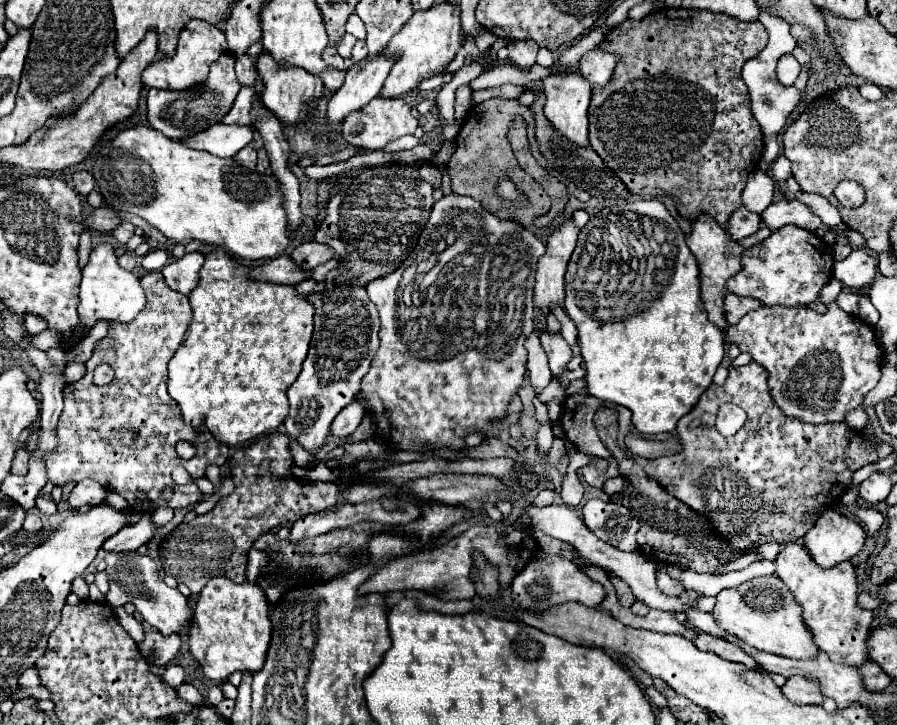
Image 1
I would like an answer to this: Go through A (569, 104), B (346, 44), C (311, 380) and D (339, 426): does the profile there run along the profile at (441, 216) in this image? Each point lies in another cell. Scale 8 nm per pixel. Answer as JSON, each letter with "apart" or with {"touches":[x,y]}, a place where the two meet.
{"A":"apart","B":"apart","C":{"touches":[378,338]},"D":{"touches":[360,403]}}

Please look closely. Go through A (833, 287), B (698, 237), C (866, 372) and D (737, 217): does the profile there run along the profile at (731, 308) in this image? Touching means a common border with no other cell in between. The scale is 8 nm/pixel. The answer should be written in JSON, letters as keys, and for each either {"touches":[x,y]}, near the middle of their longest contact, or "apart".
{"A":"apart","B":{"touches":[723,309]},"C":{"touches":[745,314]},"D":"apart"}

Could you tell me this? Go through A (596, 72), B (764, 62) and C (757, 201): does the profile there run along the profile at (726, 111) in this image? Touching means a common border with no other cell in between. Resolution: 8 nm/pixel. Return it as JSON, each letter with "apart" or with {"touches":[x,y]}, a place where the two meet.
{"A":{"touches":[613,68]},"B":{"touches":[754,57]},"C":{"touches":[744,186]}}

